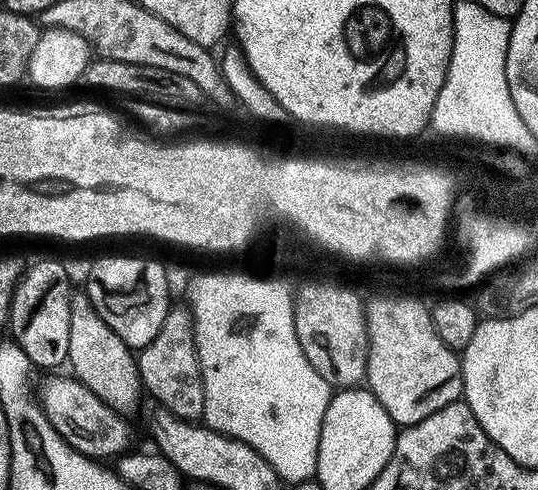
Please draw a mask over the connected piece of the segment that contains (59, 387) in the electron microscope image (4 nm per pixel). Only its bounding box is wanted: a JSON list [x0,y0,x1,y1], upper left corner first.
[39,374,133,462]

